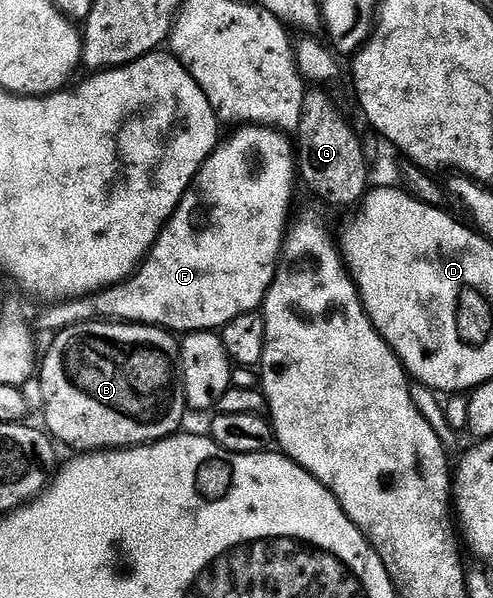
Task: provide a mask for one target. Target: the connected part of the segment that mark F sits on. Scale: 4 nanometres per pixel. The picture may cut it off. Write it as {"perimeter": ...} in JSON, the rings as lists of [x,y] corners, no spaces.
{"perimeter":[[[263,126],[263,170],[259,172],[255,166],[249,166],[247,160],[243,162],[243,150],[227,154],[225,148],[216,145],[214,152],[203,162],[195,181],[159,231],[158,238],[138,269],[114,286],[44,305],[47,307],[33,321],[34,329],[58,332],[82,322],[114,320],[141,326],[158,326],[168,332],[215,332],[229,324],[233,316],[258,311],[275,278],[285,225],[289,220],[287,204],[291,200],[295,182],[297,184],[297,154],[292,143],[290,146],[287,142],[290,142],[288,135]]]}

